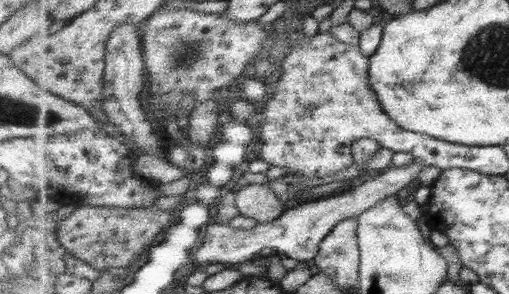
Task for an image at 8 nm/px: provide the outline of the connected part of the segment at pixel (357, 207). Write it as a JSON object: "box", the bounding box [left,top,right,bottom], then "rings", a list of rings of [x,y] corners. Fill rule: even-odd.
{"box":[192,158,426,268],"rings":[[[414,158],[413,164],[408,164],[404,168],[389,169],[376,177],[364,181],[347,193],[340,195],[332,195],[325,198],[317,198],[309,200],[300,205],[293,205],[288,212],[280,215],[280,218],[270,223],[258,223],[256,227],[246,230],[237,229],[229,224],[208,225],[208,236],[204,236],[204,242],[200,249],[197,249],[192,257],[192,261],[196,268],[202,268],[206,264],[240,264],[242,262],[253,261],[258,257],[258,252],[264,248],[271,248],[279,251],[280,255],[294,258],[300,263],[311,264],[318,256],[320,244],[322,240],[328,236],[329,232],[334,230],[334,226],[338,222],[342,222],[344,218],[354,218],[360,216],[362,212],[366,212],[368,208],[376,206],[380,200],[398,194],[402,188],[406,188],[410,182],[414,182],[418,178],[418,174],[422,172],[422,166],[426,162],[422,158]]]}

